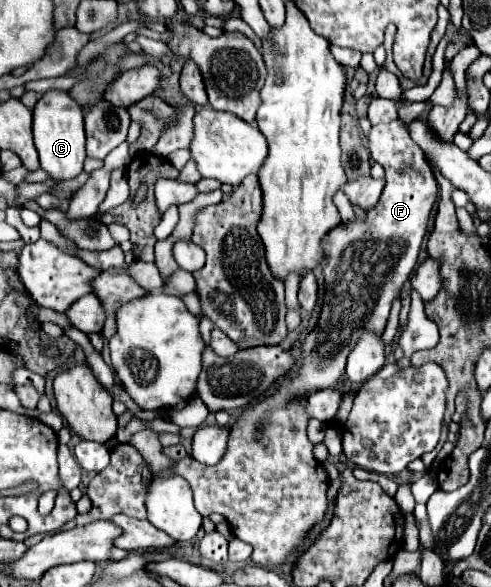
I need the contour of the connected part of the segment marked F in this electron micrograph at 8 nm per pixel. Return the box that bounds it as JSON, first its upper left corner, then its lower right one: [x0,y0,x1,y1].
[159,117,437,567]

